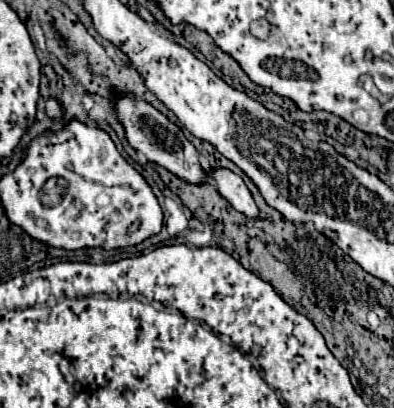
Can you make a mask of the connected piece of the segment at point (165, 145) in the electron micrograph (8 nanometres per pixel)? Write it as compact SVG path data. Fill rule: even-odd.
M121 95L117 99L117 115L125 127L131 147L143 153L149 161L155 161L157 165L175 173L183 181L191 181L191 185L199 185L199 181L207 181L207 171L199 165L199 151L195 149L195 145L183 135L183 131L175 123L171 123L153 105L145 101L133 103L131 95Z

